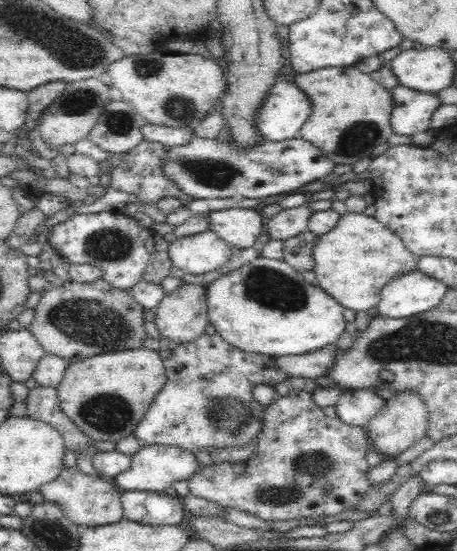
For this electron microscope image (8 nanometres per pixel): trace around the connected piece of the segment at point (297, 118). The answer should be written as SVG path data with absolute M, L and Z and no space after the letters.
M280 78L268 90L263 104L254 116L254 123L260 136L265 141L279 142L299 137L299 129L311 114L311 99L292 82Z

